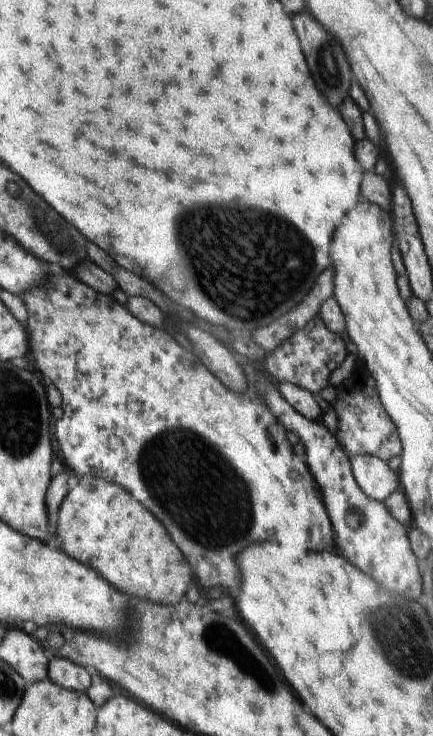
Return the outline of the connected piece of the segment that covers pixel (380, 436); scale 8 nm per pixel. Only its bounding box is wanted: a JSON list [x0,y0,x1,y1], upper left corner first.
[331,360,402,462]

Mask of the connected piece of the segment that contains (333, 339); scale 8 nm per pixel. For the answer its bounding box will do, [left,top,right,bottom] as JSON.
[266,315,348,396]

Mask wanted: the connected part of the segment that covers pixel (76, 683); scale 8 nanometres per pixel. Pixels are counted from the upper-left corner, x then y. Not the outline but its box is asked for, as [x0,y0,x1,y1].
[49,657,92,693]

